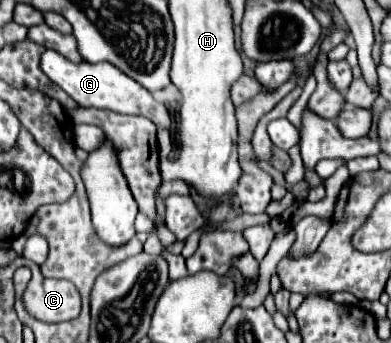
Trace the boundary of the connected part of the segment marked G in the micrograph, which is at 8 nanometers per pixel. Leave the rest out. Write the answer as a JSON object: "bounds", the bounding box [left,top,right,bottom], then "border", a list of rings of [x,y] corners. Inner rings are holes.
{"bounds":[41,50,171,128],"border":[[[45,50],[41,56],[41,70],[47,74],[49,80],[53,80],[61,90],[65,90],[79,106],[89,106],[89,108],[107,108],[115,110],[119,114],[141,114],[147,116],[151,122],[161,124],[165,128],[171,128],[171,116],[167,108],[157,102],[147,88],[143,88],[139,82],[123,74],[119,68],[115,68],[109,62],[99,62],[99,64],[73,64],[67,58],[63,58],[55,50]]]}

